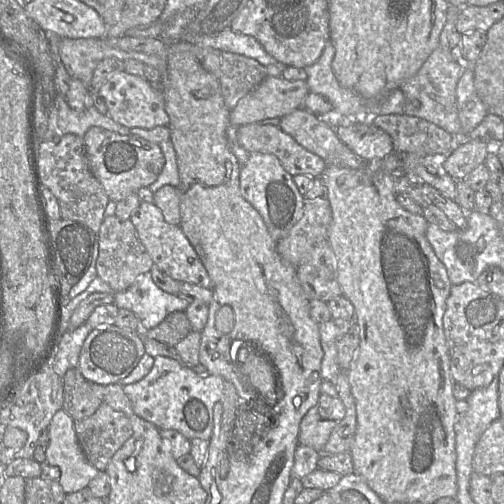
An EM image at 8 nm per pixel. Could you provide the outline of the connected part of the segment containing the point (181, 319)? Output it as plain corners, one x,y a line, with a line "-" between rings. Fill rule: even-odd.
174,311
156,327
140,331
144,338
152,338
170,346
176,345
192,331
191,324
184,311

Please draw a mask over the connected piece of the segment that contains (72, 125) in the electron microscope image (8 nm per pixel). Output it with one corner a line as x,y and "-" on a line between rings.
56,95
49,114
48,128
56,133
75,134
83,137
89,128
98,126
106,130
129,135
129,128
116,123
109,115
101,114
94,106
86,108
82,112
72,110
65,100
65,96

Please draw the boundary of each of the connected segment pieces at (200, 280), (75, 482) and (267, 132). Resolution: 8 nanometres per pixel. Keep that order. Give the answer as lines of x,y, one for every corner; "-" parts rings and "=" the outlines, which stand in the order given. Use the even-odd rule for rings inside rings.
141,202
132,212
130,221
153,264
162,272
179,282
212,289
212,281
207,270
180,226
168,223
161,210
153,202
=
58,410
47,428
49,445
46,463
60,469
58,480
66,494
88,487
100,472
86,459
74,429
74,420
64,410
=
252,123
239,126
237,139
249,153
275,155
292,176
320,177
327,166
321,157
305,149
277,125

